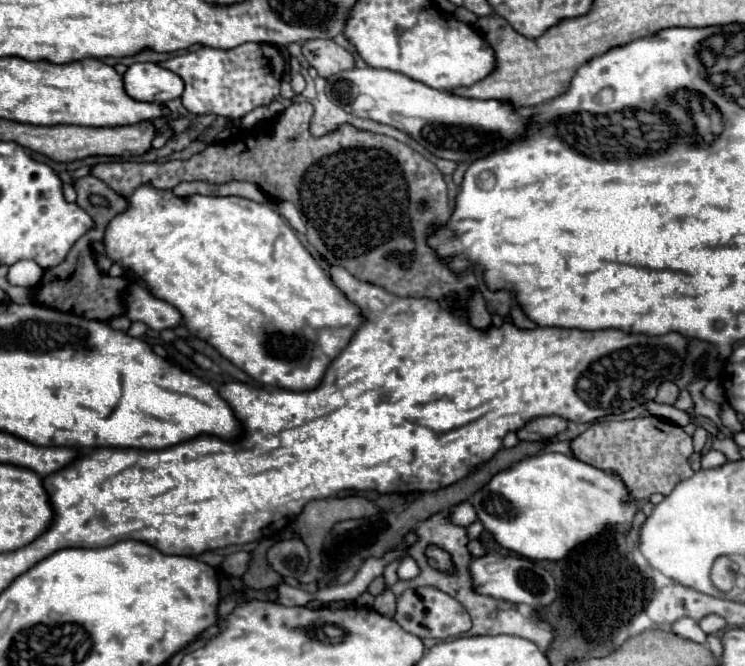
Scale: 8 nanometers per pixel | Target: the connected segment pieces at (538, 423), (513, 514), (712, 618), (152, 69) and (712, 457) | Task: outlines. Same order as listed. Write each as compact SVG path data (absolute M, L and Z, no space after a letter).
M551 415L551 417L533 419L523 429L517 431L517 437L521 441L543 441L543 439L555 437L555 435L559 435L563 431L567 431L567 421L563 417Z
M545 453L519 461L507 471L497 473L481 491L471 497L471 503L477 509L477 517L485 525L489 533L495 535L501 547L511 549L527 559L541 561L561 561L561 557L569 555L569 549L581 545L581 541L589 541L589 537L599 537L601 533L629 533L633 519L639 511L639 501L629 493L629 487L617 473L605 473L603 469L593 469L593 465L585 465L575 457L563 453Z
M707 615L707 617L703 617L703 619L699 621L699 627L701 627L707 635L711 635L711 633L715 633L715 631L727 629L727 621L725 621L723 617L717 617L717 615Z
M135 63L123 75L125 91L137 101L167 103L181 97L185 81L157 63Z
M707 451L705 455L703 455L703 461L701 461L701 467L703 469L713 469L713 467L721 467L721 465L725 465L727 463L727 457L721 453L721 451Z

